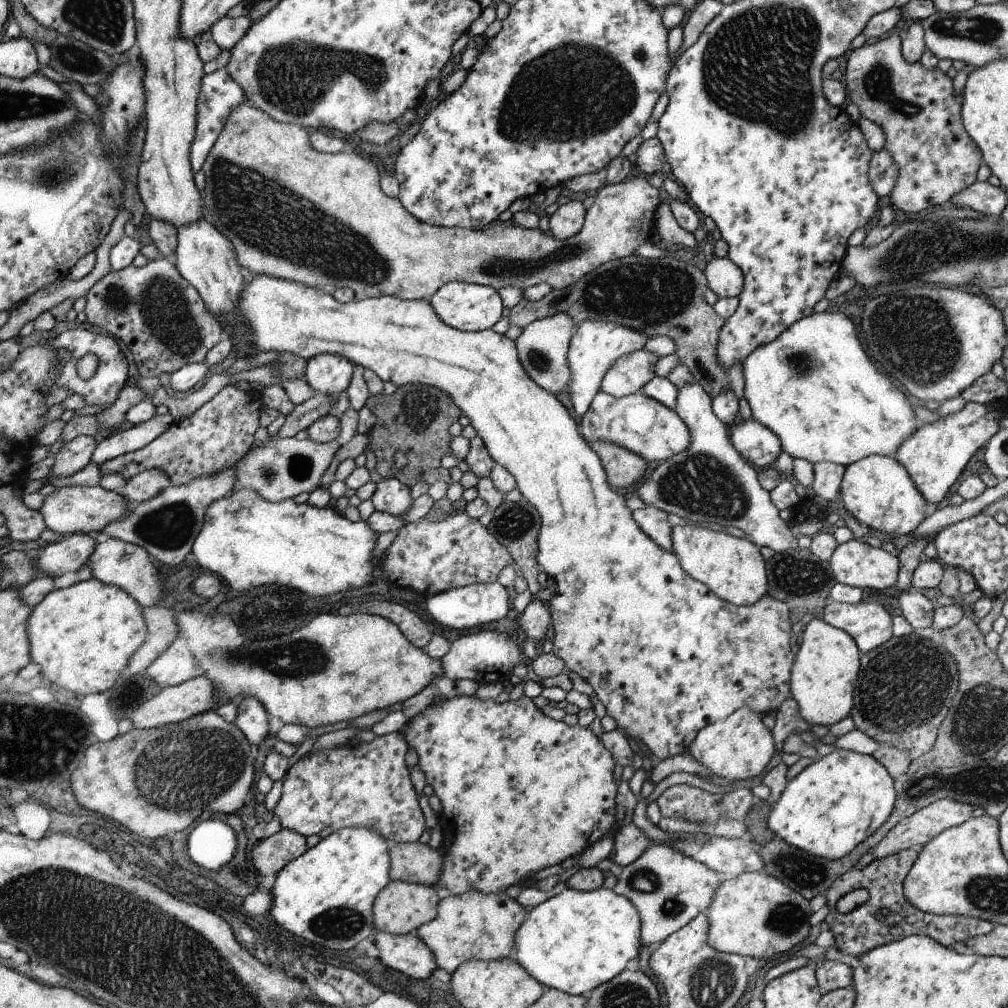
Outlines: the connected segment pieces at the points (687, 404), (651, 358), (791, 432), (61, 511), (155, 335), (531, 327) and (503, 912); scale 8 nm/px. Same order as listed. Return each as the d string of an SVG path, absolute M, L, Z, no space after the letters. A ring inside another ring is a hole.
M699 385L679 389L675 410L689 430L689 447L658 467L638 485L634 492L642 502L659 508L668 514L678 514L684 520L699 524L720 524L720 526L738 528L759 547L770 547L776 553L798 547L797 538L792 536L789 526L780 517L779 510L772 502L770 493L760 484L759 472L750 466L746 459L734 448L726 430L726 424L715 415L711 396Z
M644 348L635 350L629 356L624 356L606 371L601 382L601 390L616 398L636 394L656 376L654 366L660 360L660 355Z
M814 312L804 317L787 328L774 342L767 343L766 346L759 347L758 350L748 355L741 365L746 381L744 397L748 400L751 416L774 432L779 438L783 452L789 454L793 459L806 459L812 464L828 461L847 467L849 464L870 455L886 455L895 458L895 454L902 443L918 428L915 419L919 419L916 417L908 397L876 368L874 362L868 357L866 349L862 346L862 341L858 339L856 326L844 313Z
M100 485L59 489L58 494L46 496L44 505L38 510L43 514L47 528L52 529L54 533L99 533L109 524L121 523L131 513L131 506L134 506L129 505L122 494L107 491Z
M167 259L148 261L145 266L130 265L117 271L110 271L86 293L87 321L100 330L113 334L130 350L130 360L138 368L140 376L172 374L189 364L203 363L215 344L224 338L224 330L210 314L197 287L192 286Z
M564 311L531 322L524 328L521 336L515 340L522 366L525 367L529 377L560 399L564 399L569 394L569 384L571 382L569 346L576 326L578 325L573 321L571 314Z
M478 891L451 895L440 901L437 917L416 931L432 949L437 968L453 973L469 960L497 961L508 959L515 949L515 936L526 920L526 911L516 898L509 894L484 894Z

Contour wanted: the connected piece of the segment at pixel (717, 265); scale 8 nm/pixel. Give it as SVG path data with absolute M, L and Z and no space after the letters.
M716 257L704 268L707 285L719 298L739 298L743 289L743 272L728 257Z

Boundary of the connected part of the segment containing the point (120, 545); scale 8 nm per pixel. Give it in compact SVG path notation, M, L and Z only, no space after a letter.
M107 537L104 540L100 540L99 544L96 545L96 549L94 549L94 552L90 555L84 566L92 568L94 579L101 580L107 585L122 587L125 591L129 591L143 607L157 606L166 596L160 571L152 563L149 551L144 550L144 548L137 544Z

